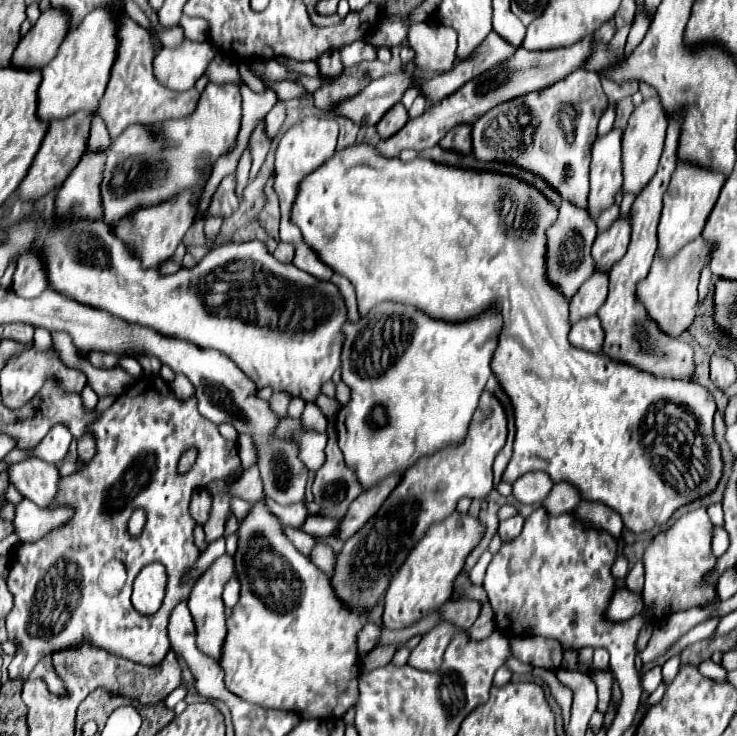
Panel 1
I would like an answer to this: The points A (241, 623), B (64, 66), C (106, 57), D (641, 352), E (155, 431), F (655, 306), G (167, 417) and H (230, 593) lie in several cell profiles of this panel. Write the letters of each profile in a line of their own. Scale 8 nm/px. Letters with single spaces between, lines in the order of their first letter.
A
B C
D
E G
F
H

